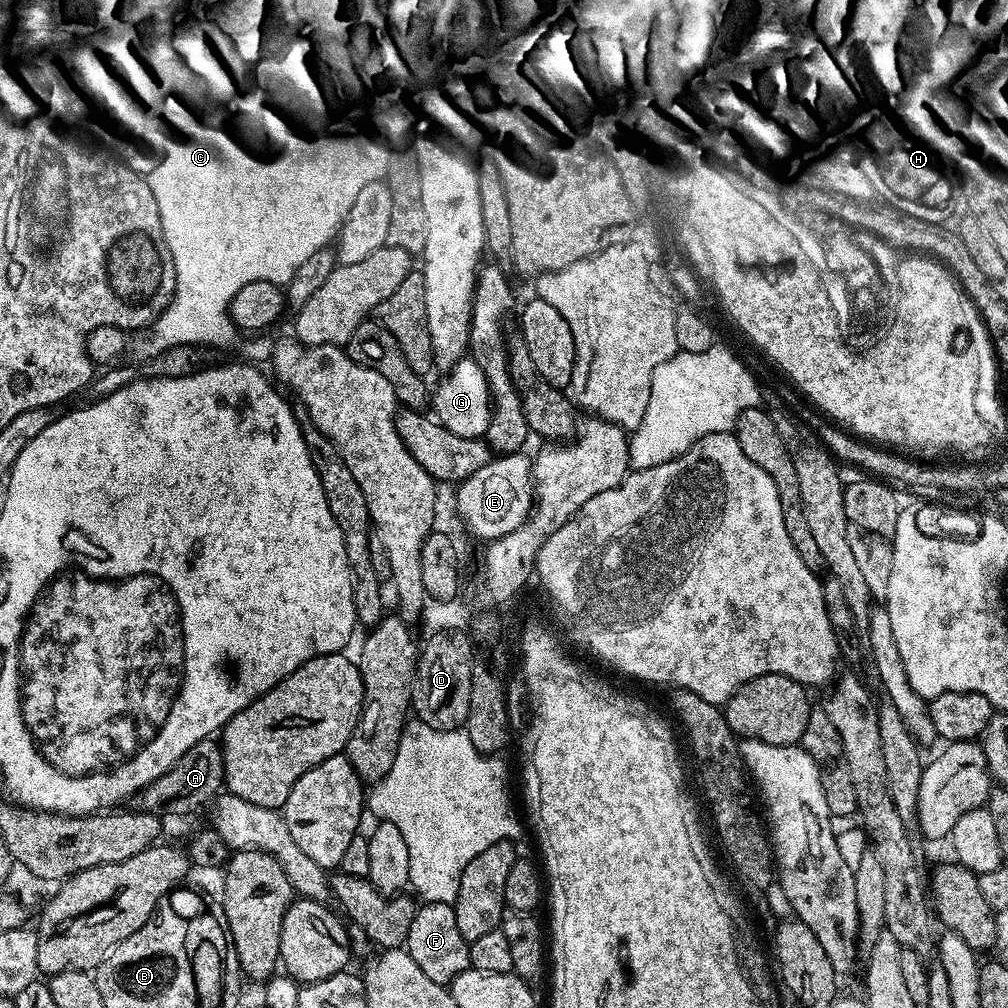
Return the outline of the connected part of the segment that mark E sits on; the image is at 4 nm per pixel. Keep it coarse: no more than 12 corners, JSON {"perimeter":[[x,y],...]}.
{"perimeter":[[527,453],[497,455],[461,481],[456,512],[491,542],[535,501]]}

